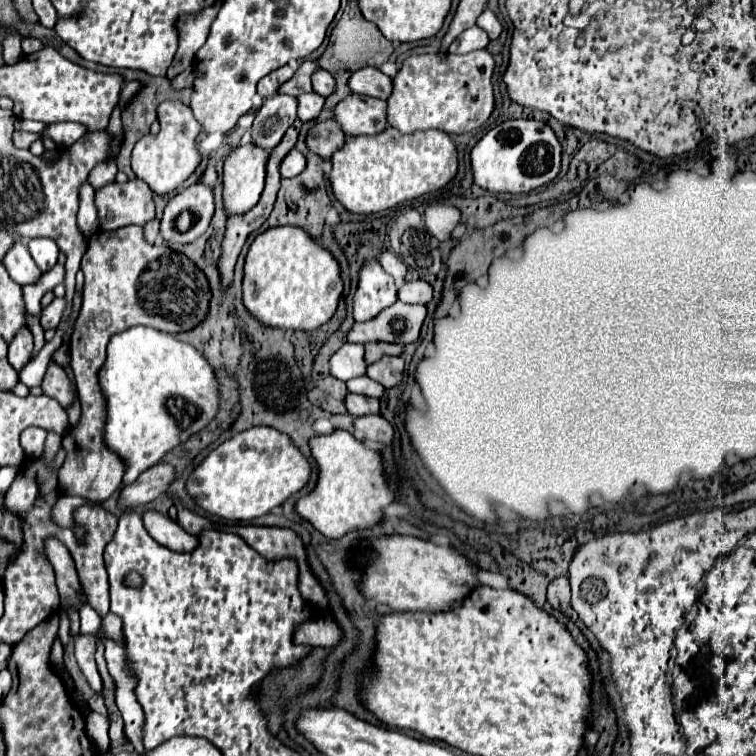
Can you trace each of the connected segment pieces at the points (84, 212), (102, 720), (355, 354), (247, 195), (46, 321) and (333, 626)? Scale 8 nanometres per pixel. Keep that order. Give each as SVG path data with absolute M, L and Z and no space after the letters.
M89 183L81 185L81 205L79 205L79 215L77 215L77 225L85 235L93 235L99 231L99 217L95 209L95 191Z
M91 711L87 715L87 735L89 739L97 745L97 749L101 753L105 753L109 749L109 737L107 737L107 729L109 729L109 719L101 713Z
M345 343L333 357L331 357L331 375L349 381L355 377L363 377L367 373L365 363L365 347Z
M255 143L237 147L225 159L223 199L229 215L245 213L259 201L259 195L265 185L267 159L269 151L257 147Z
M57 297L49 307L43 309L43 317L41 317L41 327L43 329L55 329L59 325L59 321L63 319L63 311L67 307L65 297Z
M327 618L306 621L295 629L293 642L313 647L331 648L337 644L341 627Z

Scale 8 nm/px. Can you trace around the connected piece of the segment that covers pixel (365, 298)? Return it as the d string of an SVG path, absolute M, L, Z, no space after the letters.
M367 261L359 275L359 289L353 301L355 321L371 321L397 301L397 283L377 261Z

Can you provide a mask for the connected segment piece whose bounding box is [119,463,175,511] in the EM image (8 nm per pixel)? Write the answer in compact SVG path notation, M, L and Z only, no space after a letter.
M159 463L153 465L151 469L143 471L135 483L125 485L121 489L121 499L119 507L123 511L127 509L137 509L147 505L149 501L161 497L167 493L169 485L175 481L175 467L169 463Z

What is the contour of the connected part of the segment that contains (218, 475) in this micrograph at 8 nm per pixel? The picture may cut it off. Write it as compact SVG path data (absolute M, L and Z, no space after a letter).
M251 427L221 443L195 467L187 481L187 491L207 513L231 519L251 521L283 505L293 493L301 491L311 479L311 463L291 441L291 437L273 427Z

